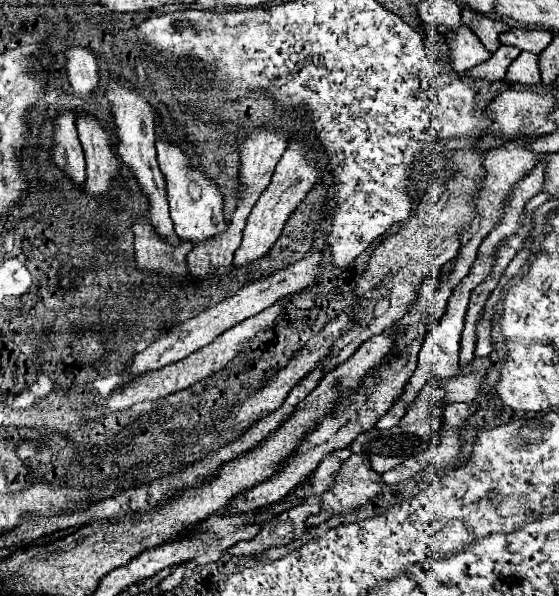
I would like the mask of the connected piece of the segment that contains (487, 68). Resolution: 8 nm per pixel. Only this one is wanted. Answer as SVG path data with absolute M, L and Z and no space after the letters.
M500 46L486 62L478 64L476 68L468 70L466 74L472 78L484 78L484 80L502 80L508 72L508 66L512 60L520 54L520 48L516 46Z

